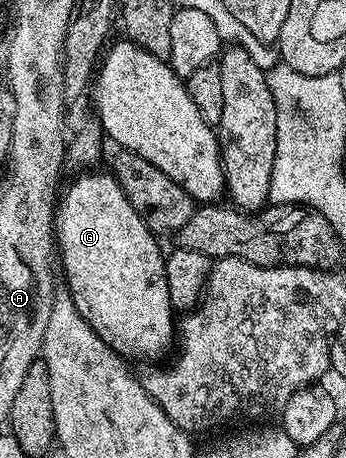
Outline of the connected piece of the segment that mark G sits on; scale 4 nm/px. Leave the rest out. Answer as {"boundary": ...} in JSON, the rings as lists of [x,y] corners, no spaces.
{"boundary":[[[86,171],[83,177],[78,177],[66,190],[61,190],[60,200],[57,202],[54,210],[54,222],[52,224],[52,233],[56,238],[56,253],[62,256],[62,269],[66,272],[66,281],[70,284],[68,296],[74,300],[76,311],[80,311],[82,318],[90,324],[96,331],[96,335],[100,335],[100,339],[104,339],[104,343],[109,345],[115,353],[123,358],[130,359],[134,357],[158,357],[166,348],[173,346],[176,341],[176,310],[170,304],[170,296],[168,295],[168,287],[166,286],[166,276],[164,275],[164,253],[158,250],[159,238],[150,232],[149,227],[142,222],[142,216],[132,207],[132,203],[128,203],[128,199],[124,195],[124,191],[120,187],[120,183],[114,178],[113,172],[94,173],[98,171]]]}

